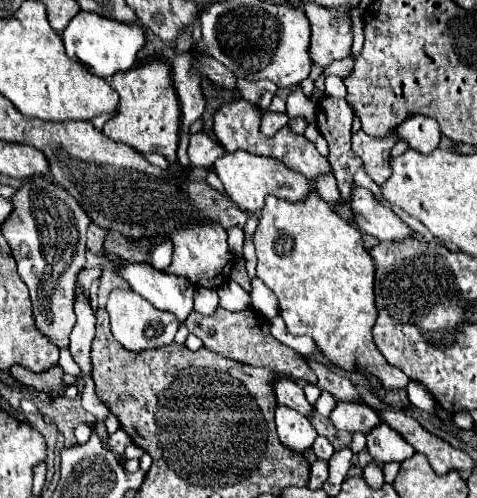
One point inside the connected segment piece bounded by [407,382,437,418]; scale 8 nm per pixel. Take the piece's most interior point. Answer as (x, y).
(417, 395)

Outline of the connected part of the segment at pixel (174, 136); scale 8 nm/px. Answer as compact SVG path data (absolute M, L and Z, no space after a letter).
M153 58L145 64L133 66L131 70L117 72L109 78L111 88L119 94L117 116L105 122L103 134L115 142L125 142L141 154L157 152L167 158L169 171L175 176L182 175L182 168L177 162L177 142L181 130L181 106L173 88L171 64L163 58Z

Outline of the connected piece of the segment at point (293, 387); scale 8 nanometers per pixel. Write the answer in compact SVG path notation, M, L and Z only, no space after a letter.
M279 378L277 382L273 382L273 388L275 388L275 396L277 396L279 404L295 408L297 412L301 412L307 418L313 414L313 410L315 410L313 404L307 402L303 388L297 386L295 382L291 382L287 378Z

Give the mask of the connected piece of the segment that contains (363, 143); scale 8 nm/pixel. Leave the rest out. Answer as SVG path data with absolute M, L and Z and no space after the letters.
M363 130L353 134L353 152L363 160L365 172L379 186L391 176L389 150L395 142L397 140L393 140L393 132L385 138L371 138Z

